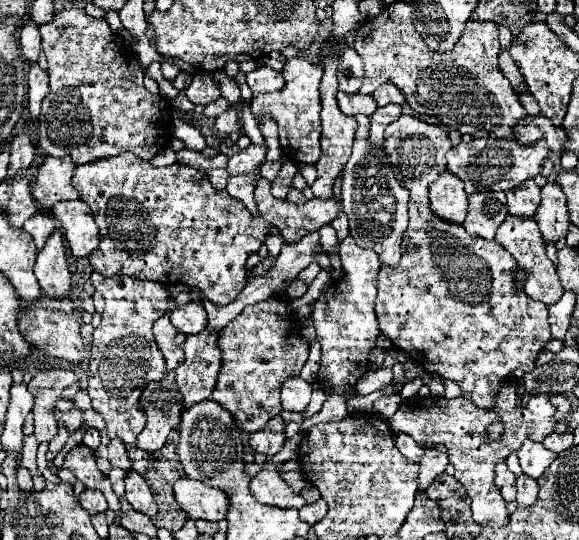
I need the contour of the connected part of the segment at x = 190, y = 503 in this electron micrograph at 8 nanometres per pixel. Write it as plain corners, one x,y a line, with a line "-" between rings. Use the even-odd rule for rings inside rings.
181,477
173,485
175,501
191,519
207,519
221,521
227,515
227,495
223,491
215,491
205,483

